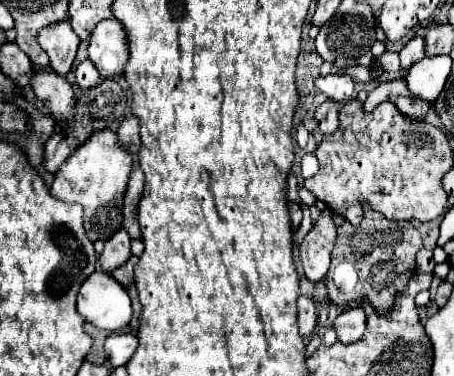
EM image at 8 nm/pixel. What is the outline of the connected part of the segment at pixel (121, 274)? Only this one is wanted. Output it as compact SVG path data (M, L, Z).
M130 257L124 265L116 267L112 271L112 277L128 291L130 299L132 299L132 309L134 309L134 317L140 315L140 301L138 301L138 291L136 291L136 283L134 283L134 265L138 263L138 257Z

